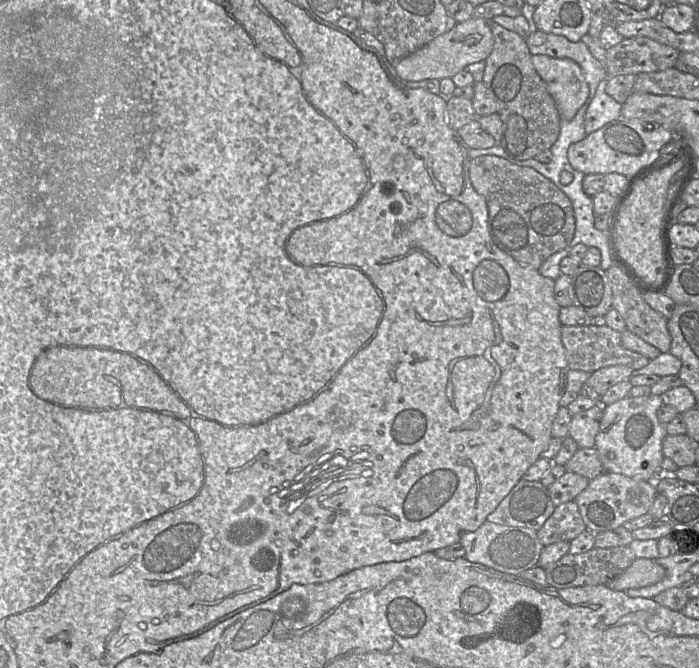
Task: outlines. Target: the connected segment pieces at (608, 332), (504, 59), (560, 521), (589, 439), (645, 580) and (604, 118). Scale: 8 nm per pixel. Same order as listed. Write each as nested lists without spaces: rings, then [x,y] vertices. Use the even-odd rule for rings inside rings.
[[[562,326],[561,340],[569,369],[580,370],[592,374],[609,366],[624,365],[637,370],[648,365],[650,360],[622,347],[621,333],[608,326]]]
[[[490,22],[494,45],[485,62],[482,83],[492,93],[502,121],[502,133],[497,143],[517,160],[535,158],[550,149],[560,133],[561,116],[545,82],[532,62],[526,40],[499,24]]]
[[[569,501],[555,507],[553,514],[537,531],[537,538],[547,546],[559,541],[570,542],[585,530],[577,504]]]
[[[595,405],[572,416],[569,437],[577,443],[579,448],[595,448],[595,438],[599,432],[601,416],[601,405]]]
[[[636,558],[621,574],[612,579],[608,586],[614,591],[626,592],[654,585],[665,577],[665,569],[656,560]]]
[[[608,79],[597,87],[584,117],[584,128],[587,134],[595,132],[606,124],[620,118],[622,104],[615,101],[605,91]]]

